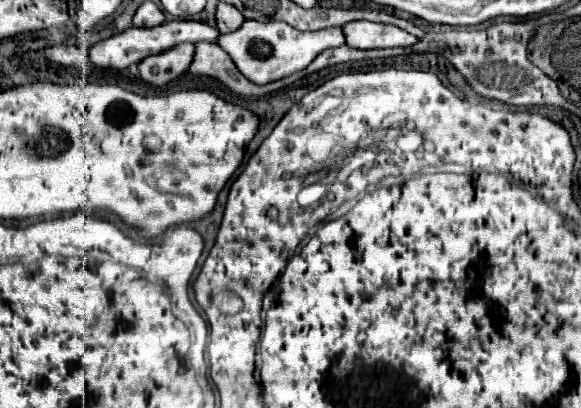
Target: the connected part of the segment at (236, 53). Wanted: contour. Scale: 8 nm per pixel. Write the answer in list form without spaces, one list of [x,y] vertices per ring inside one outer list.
[[[244,20],[244,24],[230,32],[220,34],[218,44],[226,50],[236,64],[236,68],[256,84],[268,84],[272,80],[280,80],[290,76],[302,68],[306,68],[320,52],[326,48],[336,48],[344,44],[344,36],[340,28],[324,28],[316,32],[300,32],[286,22],[258,22],[258,20]]]

